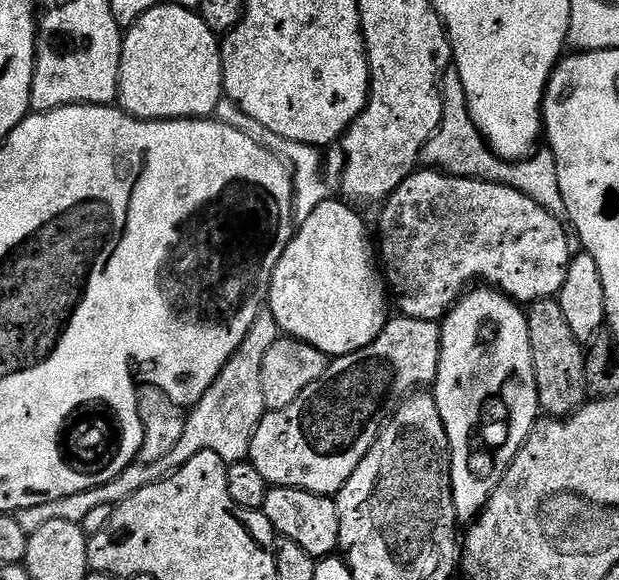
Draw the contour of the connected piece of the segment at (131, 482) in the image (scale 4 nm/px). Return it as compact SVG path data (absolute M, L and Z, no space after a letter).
M265 308L247 332L244 344L236 348L228 364L224 364L220 376L216 376L212 388L208 388L208 392L204 392L202 399L187 413L184 433L180 435L176 448L168 452L168 456L156 460L156 464L134 462L124 468L124 472L120 472L116 480L108 480L108 484L88 488L88 492L76 492L76 496L64 496L64 500L52 500L48 504L36 504L36 508L19 510L16 517L20 528L24 528L24 532L30 535L36 532L36 528L49 524L51 520L72 520L80 524L85 516L97 507L115 507L128 496L140 492L140 488L148 488L148 484L164 480L169 474L175 474L181 466L188 464L188 460L192 460L192 456L200 452L216 452L216 456L220 456L228 464L247 461L252 436L260 420L268 412L264 404L264 391L260 385L260 371L264 365L264 356L272 349L272 344L276 344L278 337L280 331L276 320L270 309Z

